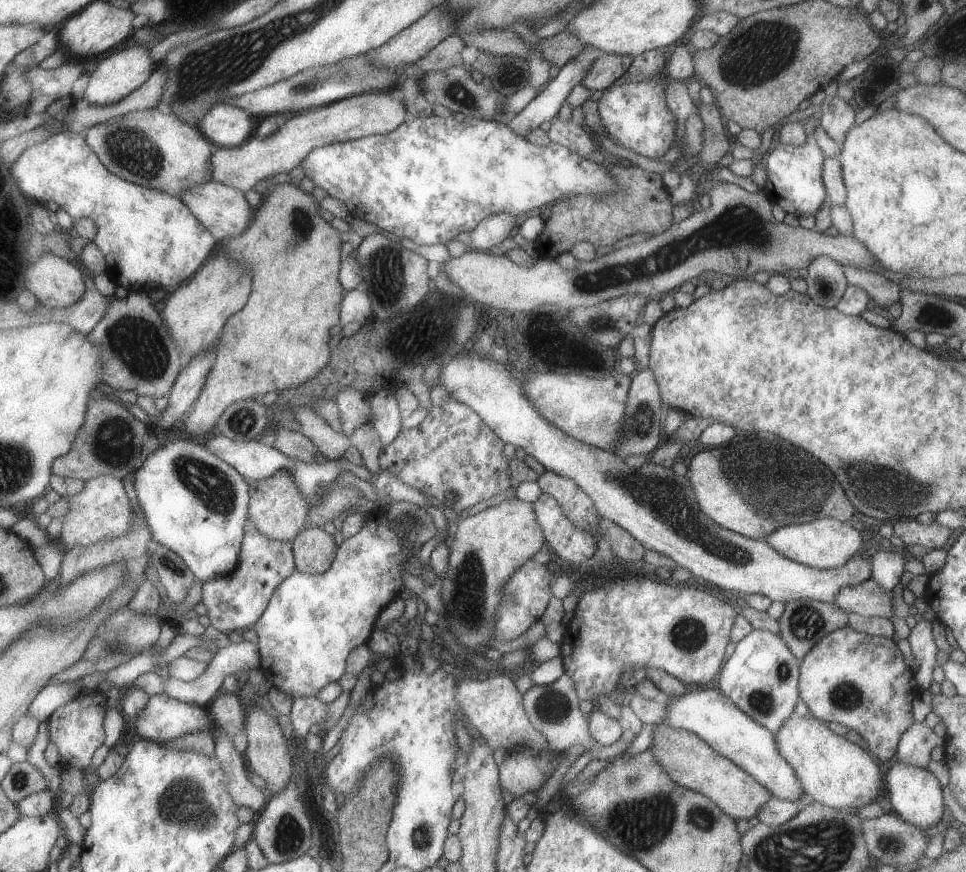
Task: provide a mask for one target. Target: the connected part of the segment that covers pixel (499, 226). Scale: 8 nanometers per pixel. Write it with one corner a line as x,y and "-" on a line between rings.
505,213
486,216
470,232
470,244
466,247
475,251
487,251
491,246
499,244
511,234
511,230
519,224
519,218

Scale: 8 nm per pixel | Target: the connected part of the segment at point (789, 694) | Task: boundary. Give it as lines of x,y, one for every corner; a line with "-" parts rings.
752,628
747,636
735,643
733,654
722,666
713,685
745,715
762,724
774,736
784,720
795,715
793,708
800,699
799,663
779,634

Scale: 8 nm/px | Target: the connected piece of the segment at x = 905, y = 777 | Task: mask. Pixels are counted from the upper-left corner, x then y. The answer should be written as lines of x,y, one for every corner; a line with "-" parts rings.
895,761
884,776
884,788
887,789
892,812
906,823
923,830
933,831
940,827
943,810
942,786
926,767
916,767
901,761

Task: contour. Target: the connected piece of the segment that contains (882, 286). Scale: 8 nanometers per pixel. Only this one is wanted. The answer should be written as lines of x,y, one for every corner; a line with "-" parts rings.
843,266
842,271
849,285
862,288
871,300
883,308
887,308
899,298
898,284
886,279
881,273
848,266

